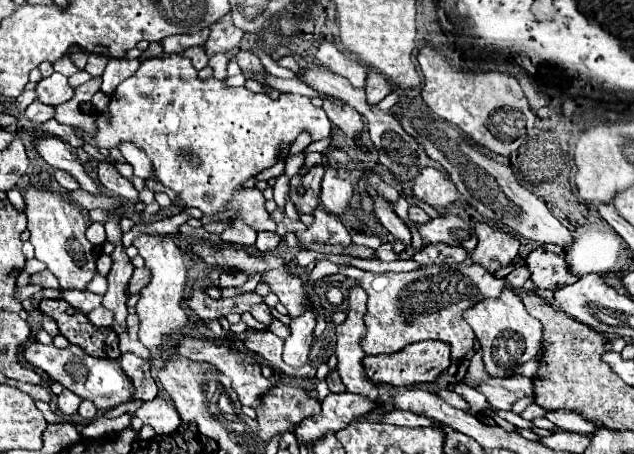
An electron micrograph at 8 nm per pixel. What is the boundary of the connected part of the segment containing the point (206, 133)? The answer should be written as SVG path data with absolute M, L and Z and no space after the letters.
M169 56L163 60L145 60L131 78L123 80L117 86L115 94L111 96L109 114L97 116L95 134L87 134L81 128L77 128L77 132L87 144L95 148L117 148L123 142L133 142L145 150L155 166L157 180L163 186L171 188L185 208L199 208L207 216L237 208L237 214L243 216L245 222L257 232L275 232L277 226L271 214L265 210L263 194L257 188L241 188L241 184L255 178L261 170L271 168L279 160L279 148L291 144L303 130L309 132L313 140L327 138L331 134L331 124L343 130L349 138L355 138L363 132L361 114L351 106L337 104L333 98L323 98L323 110L315 108L309 98L299 94L279 94L279 100L273 100L267 94L253 94L245 86L229 88L215 78L201 80L189 58Z

